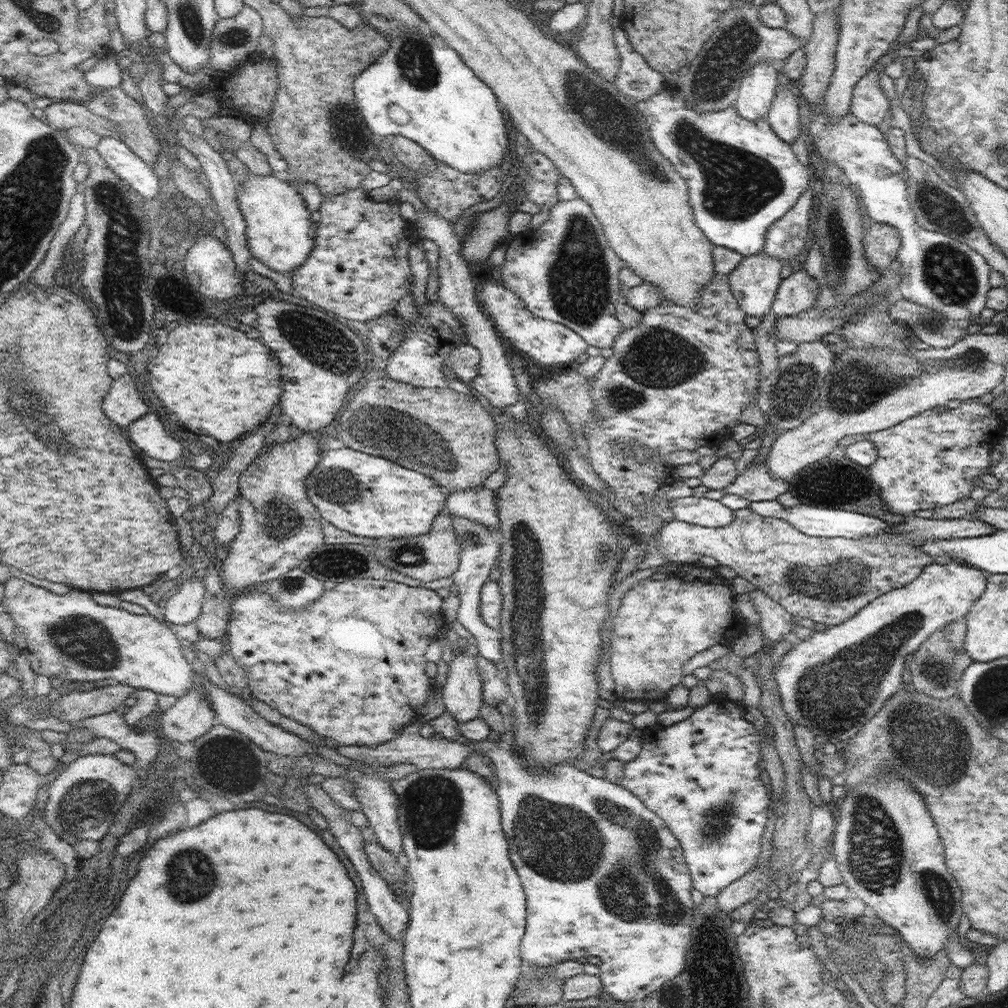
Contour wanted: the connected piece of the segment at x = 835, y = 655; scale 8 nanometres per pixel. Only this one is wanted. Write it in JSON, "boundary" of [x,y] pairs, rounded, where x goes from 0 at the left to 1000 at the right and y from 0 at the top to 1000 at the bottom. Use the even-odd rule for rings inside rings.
{"boundary":[[[949,556],[937,562],[923,560],[906,577],[871,591],[871,594],[857,601],[851,609],[835,619],[821,620],[821,623],[814,626],[808,625],[804,633],[778,649],[768,671],[773,681],[777,703],[786,718],[790,715],[804,723],[808,730],[815,728],[823,734],[841,734],[847,731],[900,674],[899,659],[903,650],[933,622],[956,615],[963,602],[977,587],[979,573],[973,566]]]}

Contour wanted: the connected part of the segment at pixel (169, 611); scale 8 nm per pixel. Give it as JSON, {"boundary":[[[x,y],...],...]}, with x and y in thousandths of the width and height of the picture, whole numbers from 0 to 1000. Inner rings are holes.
{"boundary":[[[200,568],[179,577],[178,585],[170,589],[161,601],[163,615],[169,619],[194,617],[200,608],[201,577]]]}

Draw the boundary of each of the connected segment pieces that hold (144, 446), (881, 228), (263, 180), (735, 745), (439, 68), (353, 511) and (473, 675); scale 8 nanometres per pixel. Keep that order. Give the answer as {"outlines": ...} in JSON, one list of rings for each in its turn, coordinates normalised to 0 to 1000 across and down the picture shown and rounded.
{"outlines":[[[[143,411],[135,419],[131,419],[125,429],[139,450],[155,454],[155,456],[168,459],[186,447],[163,426],[161,416],[155,411]]],[[[865,219],[865,223],[857,230],[857,250],[859,250],[861,262],[863,262],[867,268],[879,268],[883,260],[890,256],[895,240],[896,235],[887,224]]],[[[248,172],[248,177],[240,184],[236,184],[235,198],[238,210],[244,218],[245,241],[250,254],[274,270],[290,270],[307,255],[312,247],[312,235],[315,228],[314,221],[309,217],[308,210],[298,189],[286,180],[280,181],[273,174],[261,175]]],[[[712,692],[705,694],[698,701],[691,701],[687,709],[680,714],[669,717],[663,721],[657,722],[653,726],[649,726],[645,732],[639,732],[639,740],[637,746],[619,757],[619,770],[615,772],[615,779],[623,782],[629,787],[638,798],[647,804],[657,815],[665,822],[665,825],[674,833],[675,839],[678,841],[679,853],[685,864],[685,869],[688,875],[688,881],[694,883],[699,889],[709,890],[714,885],[714,882],[726,877],[728,873],[736,871],[740,865],[744,865],[750,860],[752,849],[755,845],[755,833],[760,821],[761,804],[763,803],[764,794],[762,791],[762,782],[756,772],[752,757],[755,753],[755,736],[756,732],[753,726],[748,722],[748,719],[738,712],[738,700],[734,696],[727,695],[724,692]]],[[[422,25],[415,29],[401,29],[399,35],[386,36],[386,48],[352,76],[350,91],[356,111],[371,135],[381,139],[383,135],[390,133],[412,139],[429,156],[456,171],[472,173],[474,170],[496,166],[500,153],[505,150],[501,127],[502,112],[494,97],[461,65],[454,52],[444,44],[436,44]]],[[[343,442],[333,446],[320,445],[317,458],[305,472],[303,482],[307,495],[313,501],[316,513],[320,513],[335,525],[360,534],[420,532],[427,527],[431,513],[440,508],[444,493],[444,487],[426,472],[411,465],[401,464],[378,452]]],[[[469,635],[458,638],[460,646],[452,646],[445,660],[442,679],[438,681],[442,706],[456,718],[474,711],[480,696],[478,673],[472,662],[472,653],[476,650],[474,641]]]]}

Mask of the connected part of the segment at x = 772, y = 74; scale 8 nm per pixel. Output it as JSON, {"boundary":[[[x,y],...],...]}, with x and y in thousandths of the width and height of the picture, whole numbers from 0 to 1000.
{"boundary":[[[755,61],[739,74],[728,107],[734,118],[747,121],[762,114],[770,96],[771,73],[766,63]]]}

